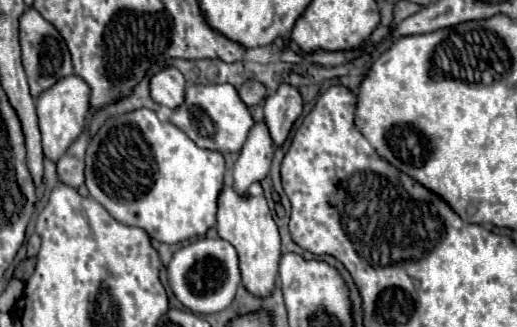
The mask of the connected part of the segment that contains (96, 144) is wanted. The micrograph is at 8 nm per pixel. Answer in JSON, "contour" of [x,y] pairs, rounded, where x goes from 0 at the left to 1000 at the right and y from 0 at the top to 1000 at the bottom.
{"contour":[[[292,333],[215,358],[172,419],[164,474],[172,596],[226,676],[280,700],[311,743],[393,725],[416,688],[435,523],[424,462],[381,450],[346,388],[311,370]]]}

